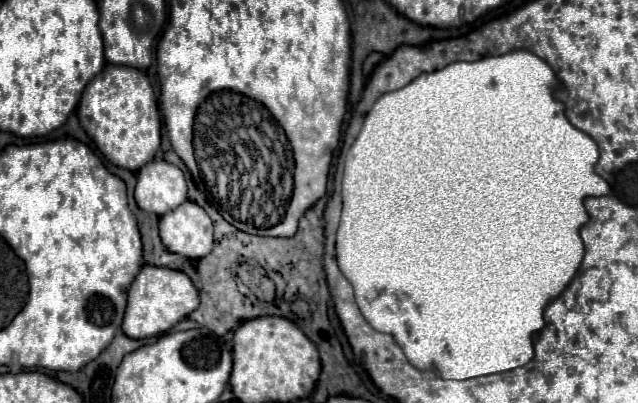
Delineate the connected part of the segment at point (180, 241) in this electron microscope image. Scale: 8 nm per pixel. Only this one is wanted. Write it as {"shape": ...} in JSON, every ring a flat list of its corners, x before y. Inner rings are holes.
{"shape":[[186,201,160,217,160,239,164,247,188,259,202,259,212,251,212,231,212,219,194,201]]}

